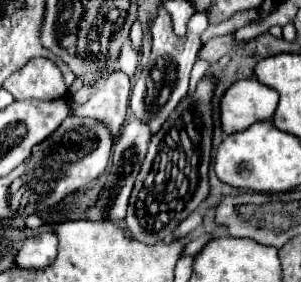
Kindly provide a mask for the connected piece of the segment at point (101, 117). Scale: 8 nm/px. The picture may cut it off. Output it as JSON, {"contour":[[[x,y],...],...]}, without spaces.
{"contour":[[[113,71],[109,77],[101,79],[95,85],[95,91],[89,97],[89,101],[81,105],[73,103],[71,97],[65,97],[65,101],[69,103],[69,107],[73,107],[73,113],[77,117],[91,117],[97,121],[105,121],[113,131],[113,139],[117,139],[119,129],[127,117],[129,91],[131,91],[129,77],[123,71]]]}

